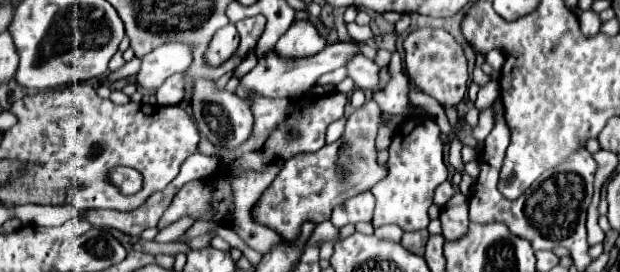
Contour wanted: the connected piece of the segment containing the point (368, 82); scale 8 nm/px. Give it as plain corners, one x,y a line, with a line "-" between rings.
356,55
348,63
348,75
356,81
356,85
364,91
378,91
380,89
380,65
366,59
364,55

